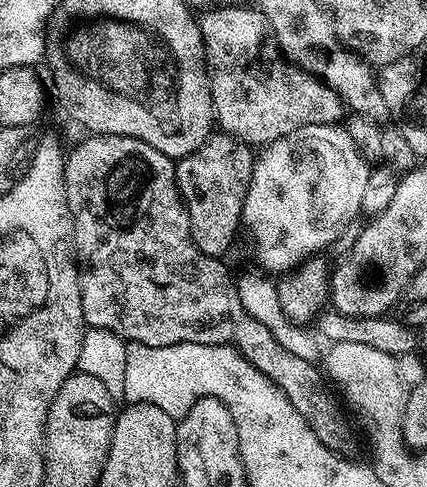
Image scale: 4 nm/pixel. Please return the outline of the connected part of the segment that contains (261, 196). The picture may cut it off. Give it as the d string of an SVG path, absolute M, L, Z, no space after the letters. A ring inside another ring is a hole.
M341 123L300 125L298 129L282 132L280 137L272 138L260 152L253 162L251 183L241 208L241 225L243 233L249 236L253 244L253 257L262 265L260 268L269 275L285 275L310 257L325 251L321 249L335 244L341 232L358 219L363 190L371 169L359 155L355 143L351 143L348 128Z

